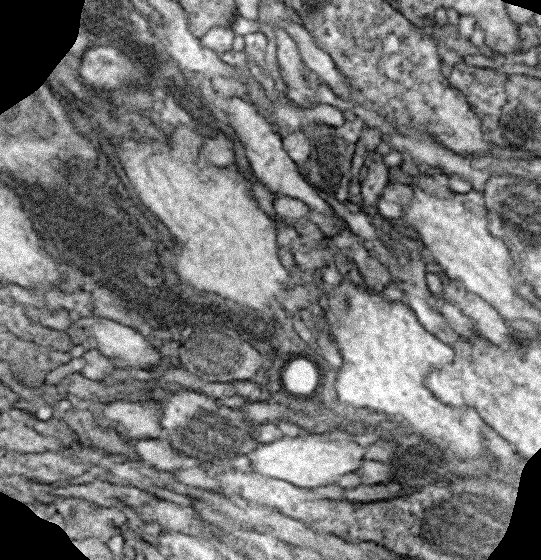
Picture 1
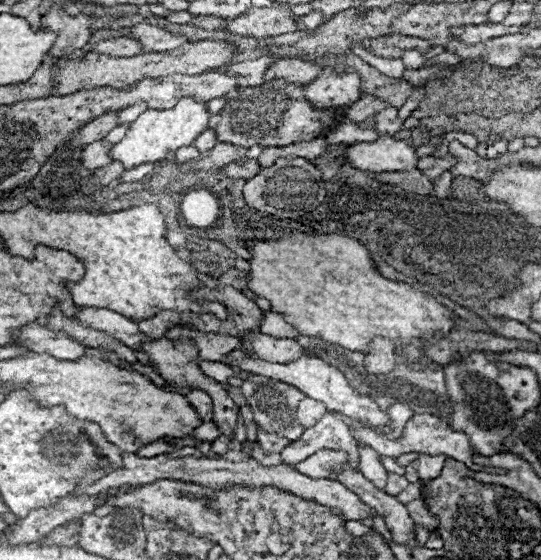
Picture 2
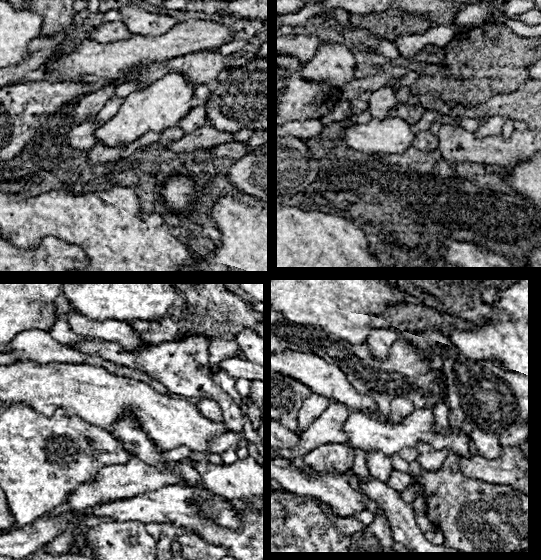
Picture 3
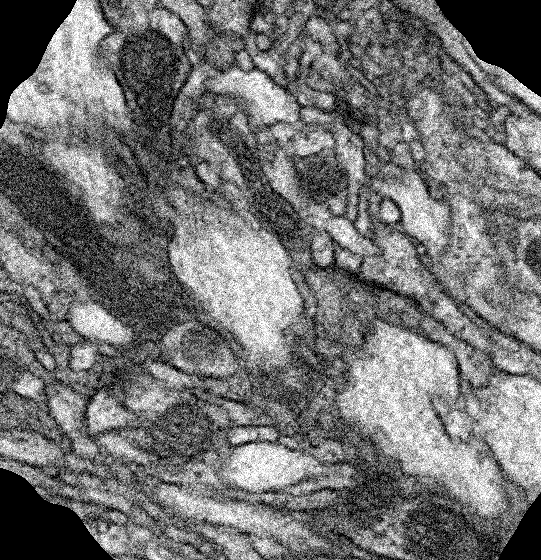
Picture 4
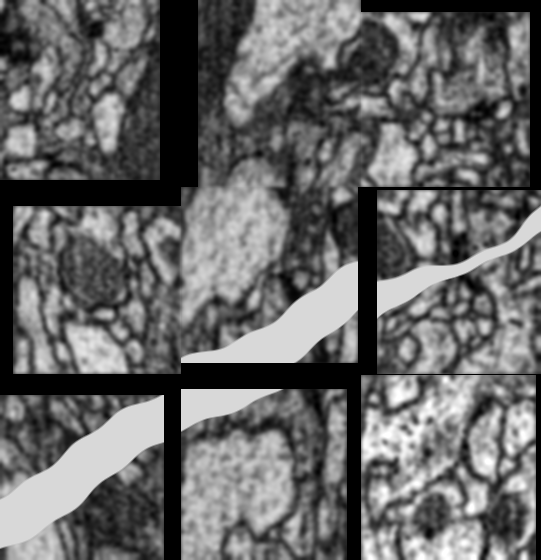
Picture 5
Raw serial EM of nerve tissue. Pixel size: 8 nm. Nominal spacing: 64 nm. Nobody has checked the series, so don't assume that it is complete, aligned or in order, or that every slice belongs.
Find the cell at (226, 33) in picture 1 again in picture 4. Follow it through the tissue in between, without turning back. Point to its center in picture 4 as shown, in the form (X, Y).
(223, 52)

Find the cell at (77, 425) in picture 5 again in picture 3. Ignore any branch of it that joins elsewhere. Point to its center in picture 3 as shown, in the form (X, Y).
(87, 109)

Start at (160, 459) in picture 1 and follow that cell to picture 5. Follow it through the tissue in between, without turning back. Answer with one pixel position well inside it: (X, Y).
(40, 232)

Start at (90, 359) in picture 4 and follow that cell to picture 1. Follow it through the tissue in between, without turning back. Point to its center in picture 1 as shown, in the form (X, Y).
(98, 366)

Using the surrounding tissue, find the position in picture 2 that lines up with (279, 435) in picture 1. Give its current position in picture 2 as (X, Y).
(191, 147)

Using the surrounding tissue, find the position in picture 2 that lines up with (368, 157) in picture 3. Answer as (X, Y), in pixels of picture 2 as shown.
(378, 176)

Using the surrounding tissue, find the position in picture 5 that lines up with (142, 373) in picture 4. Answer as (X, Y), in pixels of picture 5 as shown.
(122, 215)

